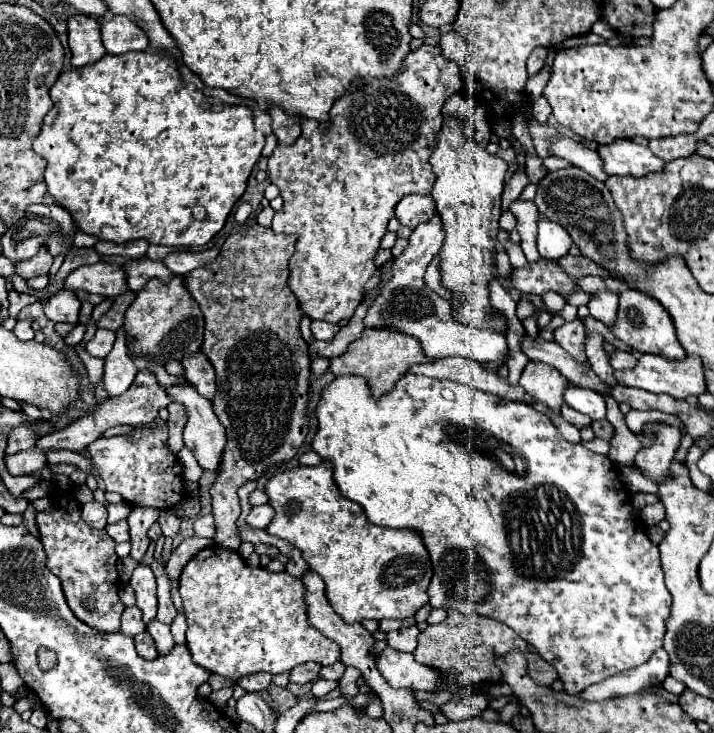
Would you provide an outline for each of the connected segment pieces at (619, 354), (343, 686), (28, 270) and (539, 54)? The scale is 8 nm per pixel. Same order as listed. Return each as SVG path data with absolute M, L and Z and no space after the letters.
M616 351L612 355L608 355L612 369L634 369L636 367L636 357L624 351Z
M346 667L346 673L338 681L338 687L340 687L344 699L352 699L358 693L358 685L356 685L358 677L360 677L360 673L356 671L356 668Z
M42 249L36 257L28 259L28 263L16 263L16 273L22 275L24 279L32 279L38 275L46 275L52 265L52 255L48 249Z
M538 47L536 51L530 53L530 57L528 57L528 75L536 75L544 67L546 55L548 55L548 49L544 49L544 47Z

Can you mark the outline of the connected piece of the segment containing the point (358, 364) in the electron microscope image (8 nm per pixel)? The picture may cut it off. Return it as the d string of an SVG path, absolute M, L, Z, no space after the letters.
M364 329L362 337L356 339L352 345L348 345L344 355L330 361L330 371L336 377L340 375L364 377L368 387L372 387L372 395L378 399L384 393L392 391L394 383L408 371L412 363L426 363L426 361L432 361L432 359L424 359L424 353L420 351L420 343L416 343L416 339L408 339L408 335L396 335L396 331Z

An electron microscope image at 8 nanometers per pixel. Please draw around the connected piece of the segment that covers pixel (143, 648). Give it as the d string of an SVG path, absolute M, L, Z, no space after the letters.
M146 631L140 633L140 635L136 635L134 641L136 641L136 651L138 651L140 657L144 657L148 661L152 661L152 659L158 657L158 651L156 651L156 647L152 643L152 637Z

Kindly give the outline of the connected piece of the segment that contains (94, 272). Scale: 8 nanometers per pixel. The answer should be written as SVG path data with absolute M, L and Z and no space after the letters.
M98 261L94 265L82 265L66 277L66 289L88 291L104 297L118 297L128 291L126 271L122 265Z

